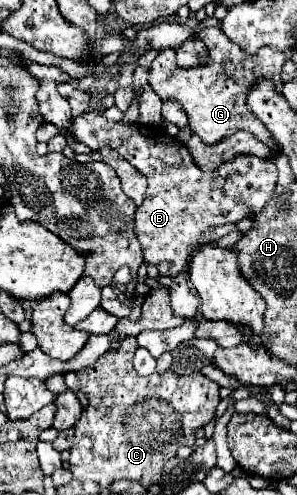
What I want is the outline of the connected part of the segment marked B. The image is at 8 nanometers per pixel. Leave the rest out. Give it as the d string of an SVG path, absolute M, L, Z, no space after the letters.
M98 111L76 117L72 121L72 133L92 151L112 147L148 179L148 191L144 203L136 209L134 221L144 263L154 265L160 275L182 275L188 267L188 253L192 247L200 245L204 231L256 217L276 191L278 169L270 159L236 155L234 159L222 161L214 171L202 171L196 167L188 149L166 131L140 123L110 123Z

